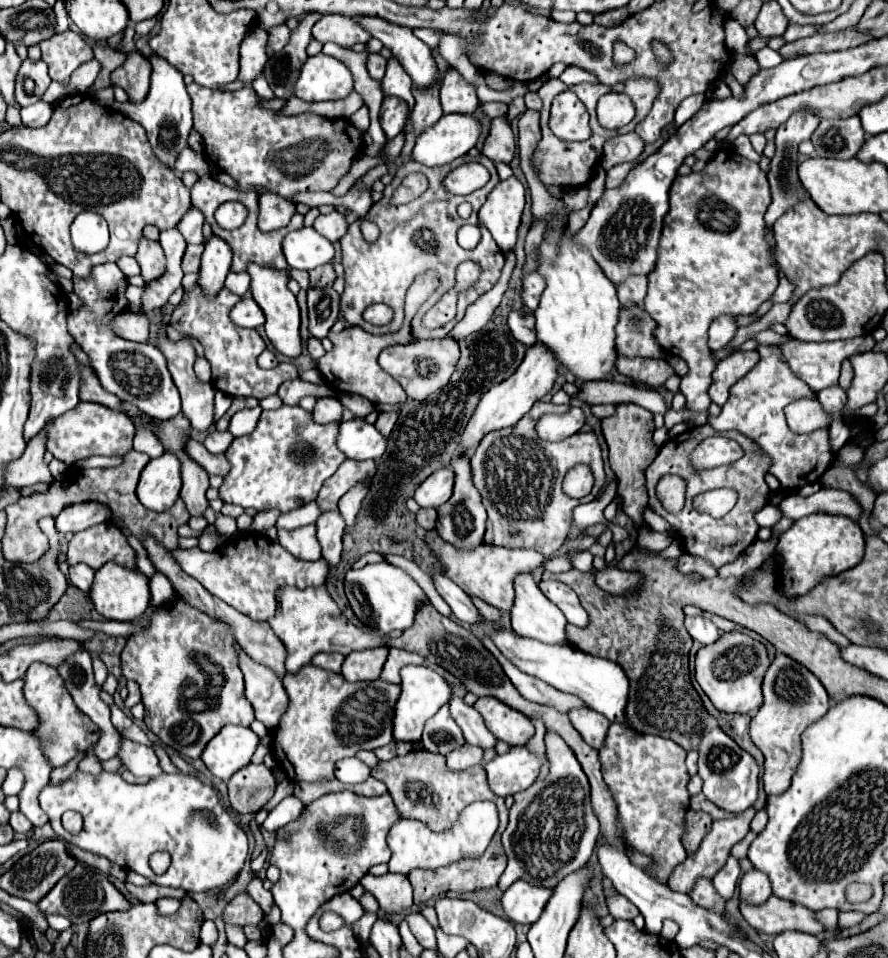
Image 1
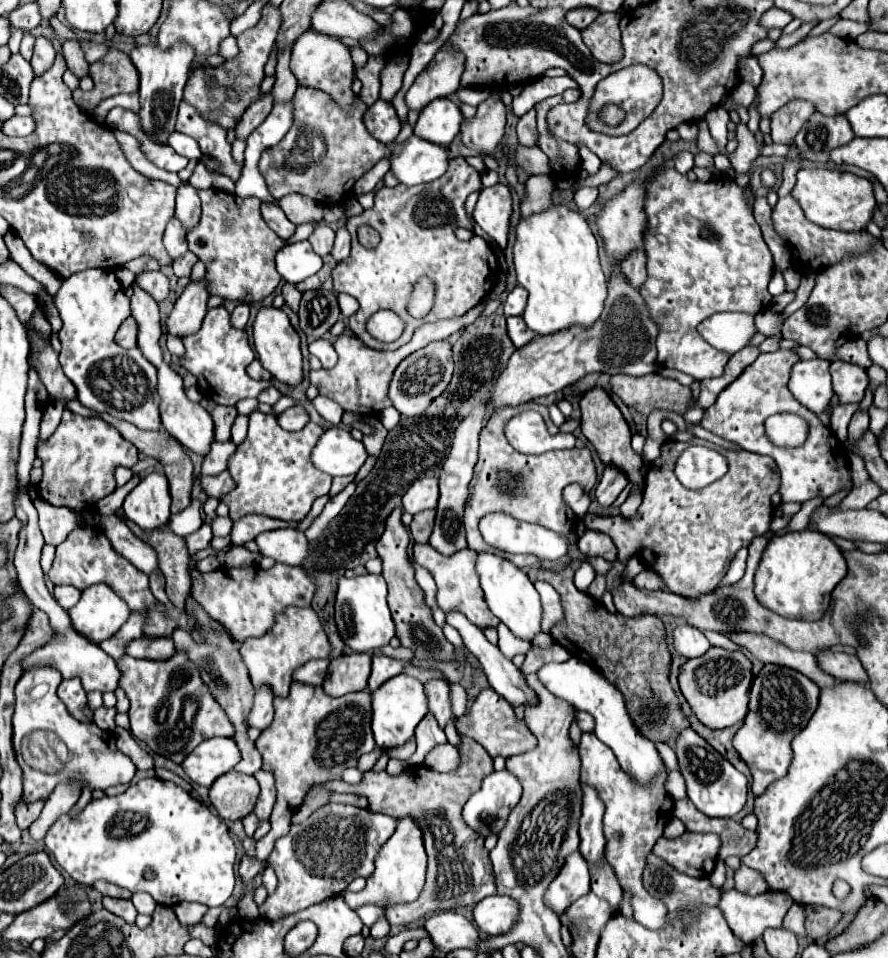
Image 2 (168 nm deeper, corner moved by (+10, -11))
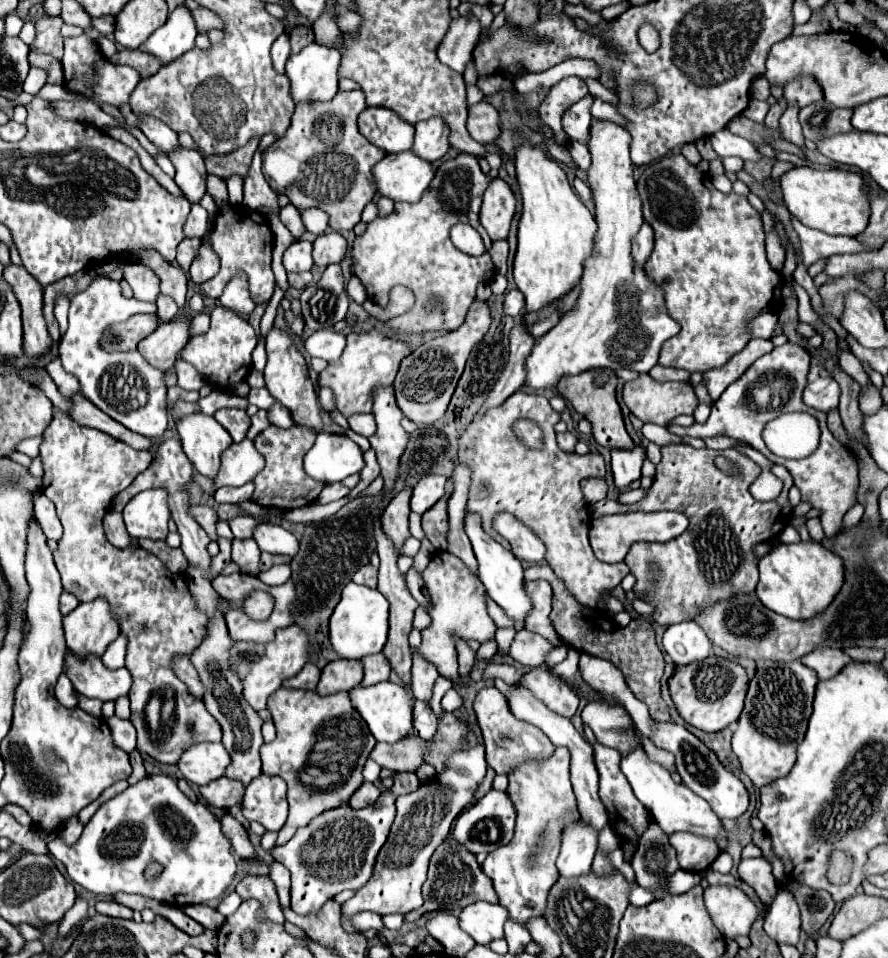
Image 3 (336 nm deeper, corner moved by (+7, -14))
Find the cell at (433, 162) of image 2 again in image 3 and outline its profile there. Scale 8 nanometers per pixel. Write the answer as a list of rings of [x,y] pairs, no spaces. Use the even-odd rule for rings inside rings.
[[[407,150],[399,154],[387,154],[373,168],[373,176],[381,196],[415,202],[431,184],[435,168],[431,162],[421,160],[415,152]]]

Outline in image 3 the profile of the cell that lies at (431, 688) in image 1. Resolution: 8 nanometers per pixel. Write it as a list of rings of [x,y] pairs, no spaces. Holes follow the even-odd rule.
[[[387,680],[387,682],[375,684],[375,686],[369,686],[369,688],[357,686],[349,692],[349,696],[351,696],[351,702],[355,704],[357,712],[367,722],[367,726],[377,742],[397,742],[413,730],[415,696],[407,686]]]

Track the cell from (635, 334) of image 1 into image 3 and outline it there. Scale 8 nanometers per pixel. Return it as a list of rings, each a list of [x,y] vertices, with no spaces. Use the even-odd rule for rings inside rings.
[[[597,120],[591,124],[591,140],[589,140],[589,152],[591,152],[591,168],[587,172],[589,186],[593,190],[595,200],[595,220],[597,220],[597,242],[595,242],[595,256],[587,260],[585,274],[581,280],[581,294],[575,302],[575,308],[567,312],[555,328],[551,328],[545,336],[541,336],[535,342],[535,348],[525,360],[527,380],[525,386],[533,390],[545,390],[545,388],[557,388],[563,376],[577,376],[581,372],[593,370],[593,368],[611,368],[619,370],[621,360],[623,368],[635,370],[635,372],[649,372],[659,358],[659,348],[665,340],[675,336],[681,328],[679,324],[669,318],[663,302],[663,294],[651,280],[647,280],[647,274],[641,268],[635,268],[635,262],[631,260],[631,240],[639,232],[643,224],[641,216],[641,198],[635,188],[633,180],[633,168],[627,152],[629,144],[627,130],[623,130],[619,124]]]

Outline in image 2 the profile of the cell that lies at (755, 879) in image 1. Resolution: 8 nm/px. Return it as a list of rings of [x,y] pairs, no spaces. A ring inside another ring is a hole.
[[[740,865],[740,869],[734,871],[734,881],[736,881],[736,889],[748,895],[760,895],[768,891],[768,883],[764,881],[764,877],[744,865]]]

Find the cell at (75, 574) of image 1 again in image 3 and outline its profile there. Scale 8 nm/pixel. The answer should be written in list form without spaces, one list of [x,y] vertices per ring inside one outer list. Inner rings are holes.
[[[63,592],[63,594],[61,594],[61,606],[59,606],[59,608],[61,608],[61,614],[63,614],[63,616],[69,614],[71,610],[75,610],[77,604],[79,604],[79,600],[77,600],[75,596],[71,596],[69,592]]]

